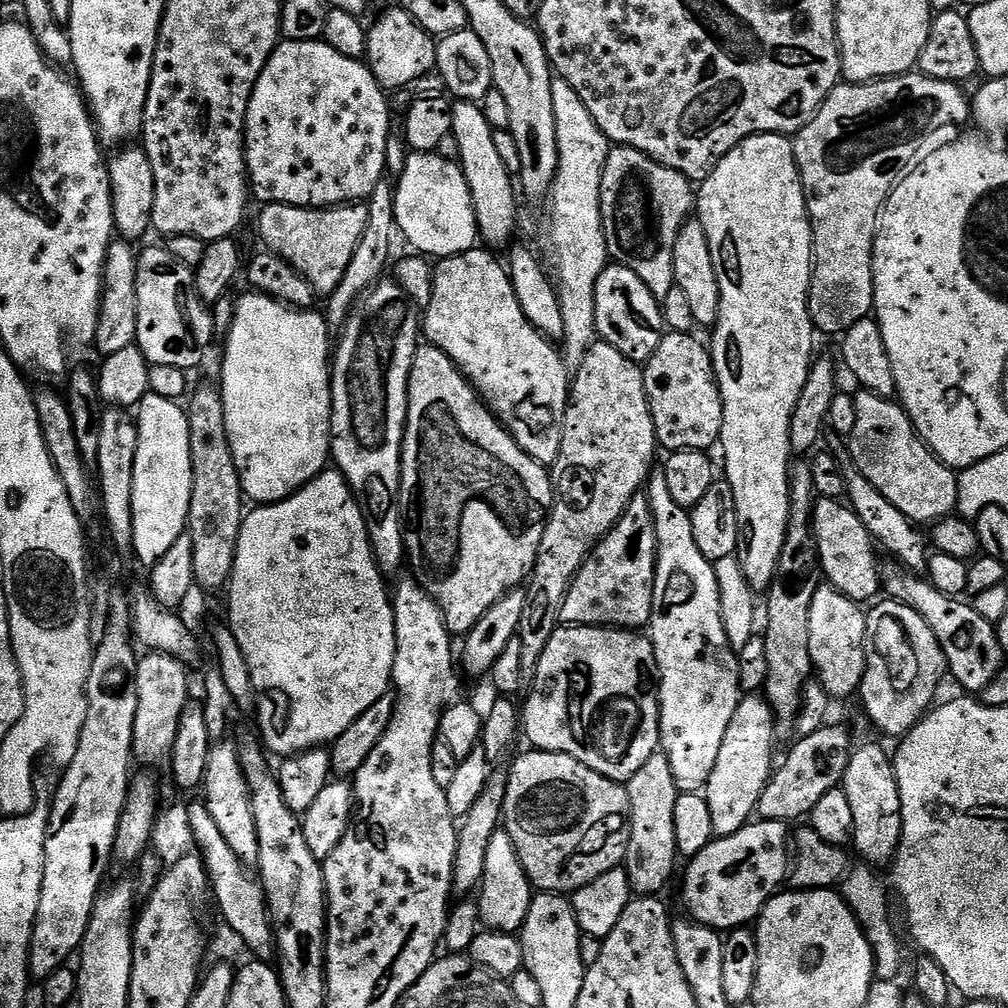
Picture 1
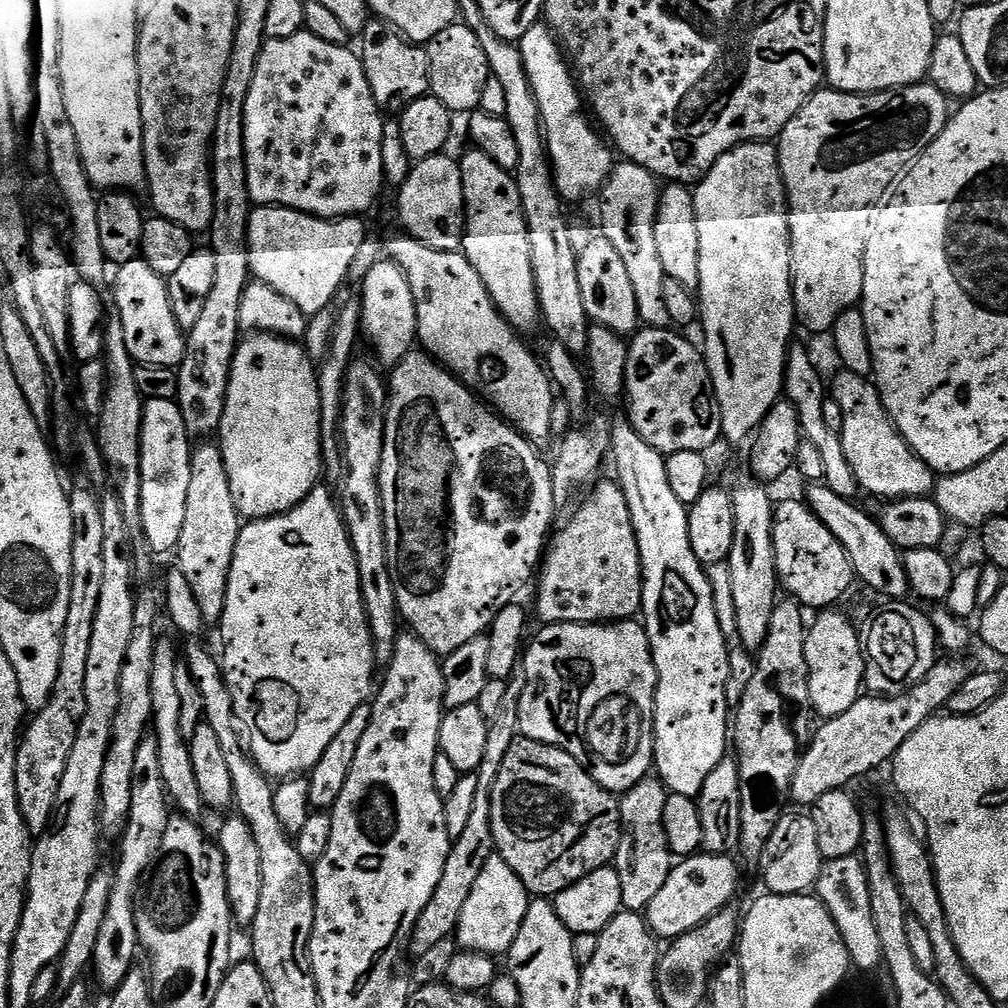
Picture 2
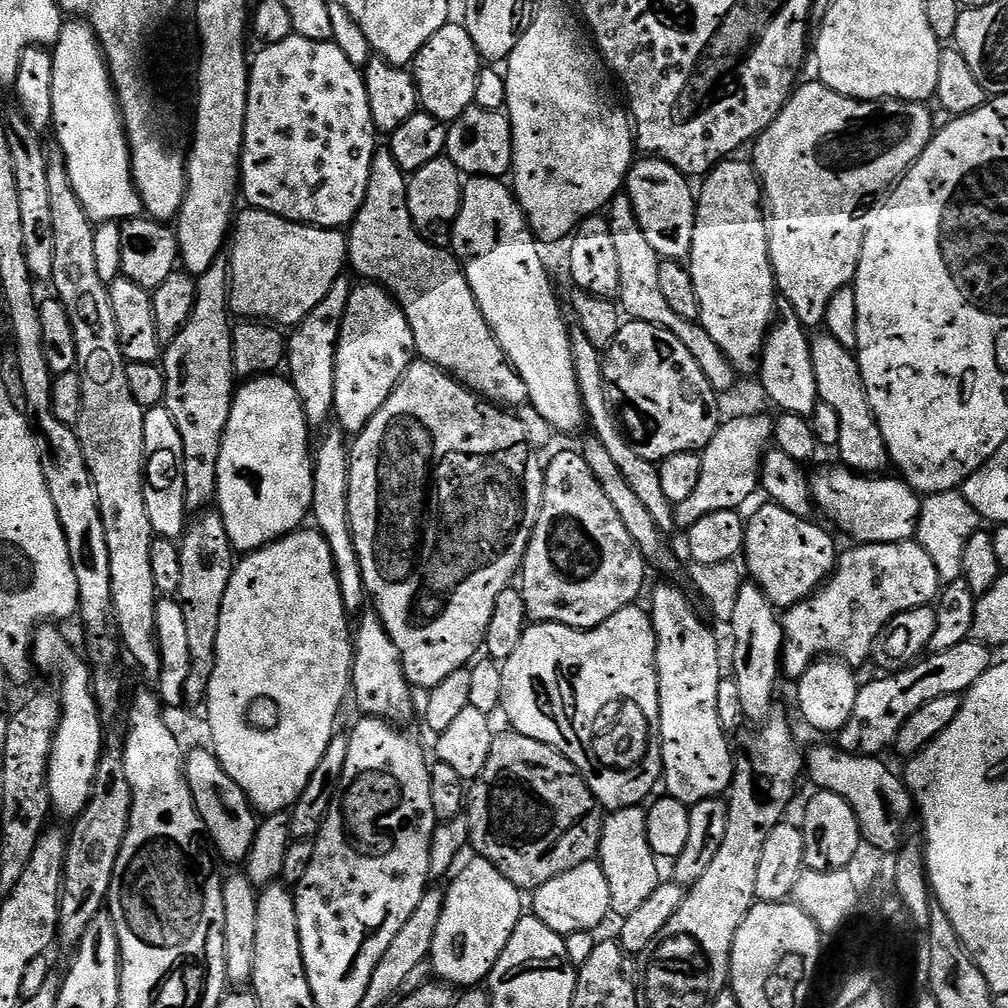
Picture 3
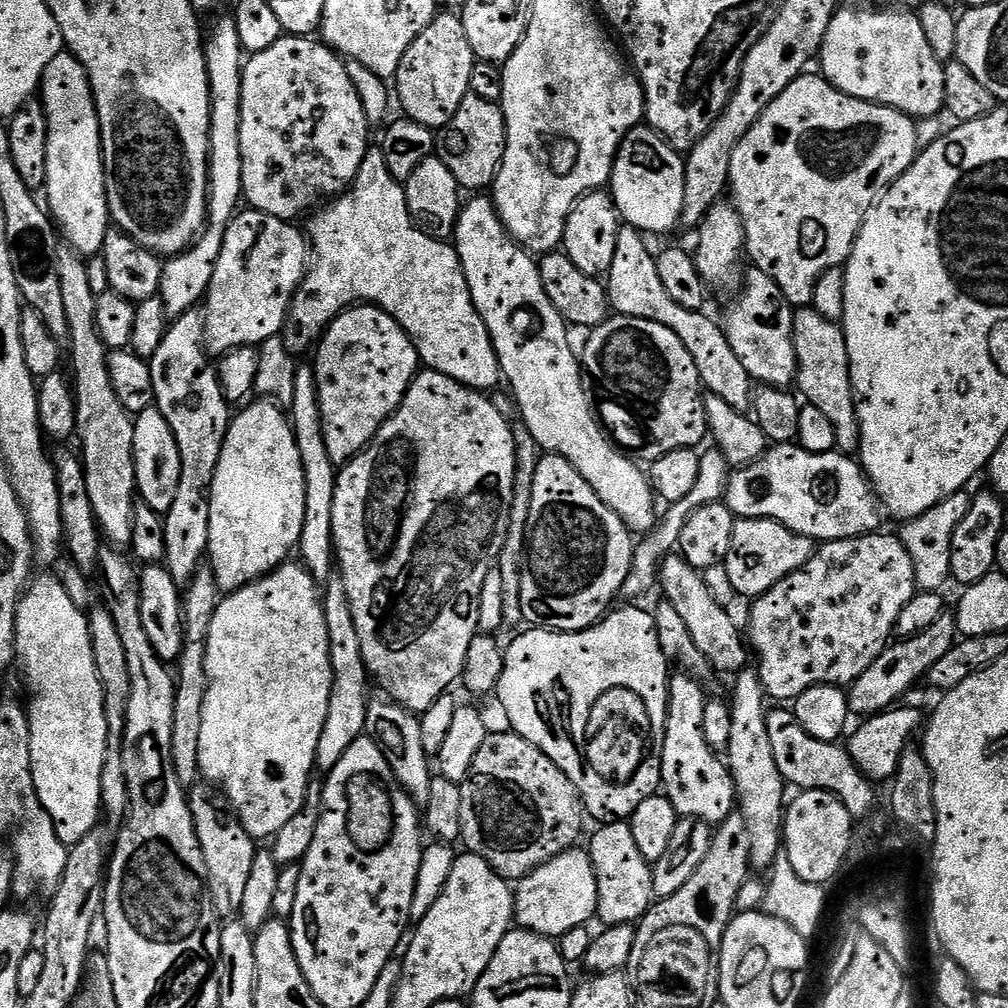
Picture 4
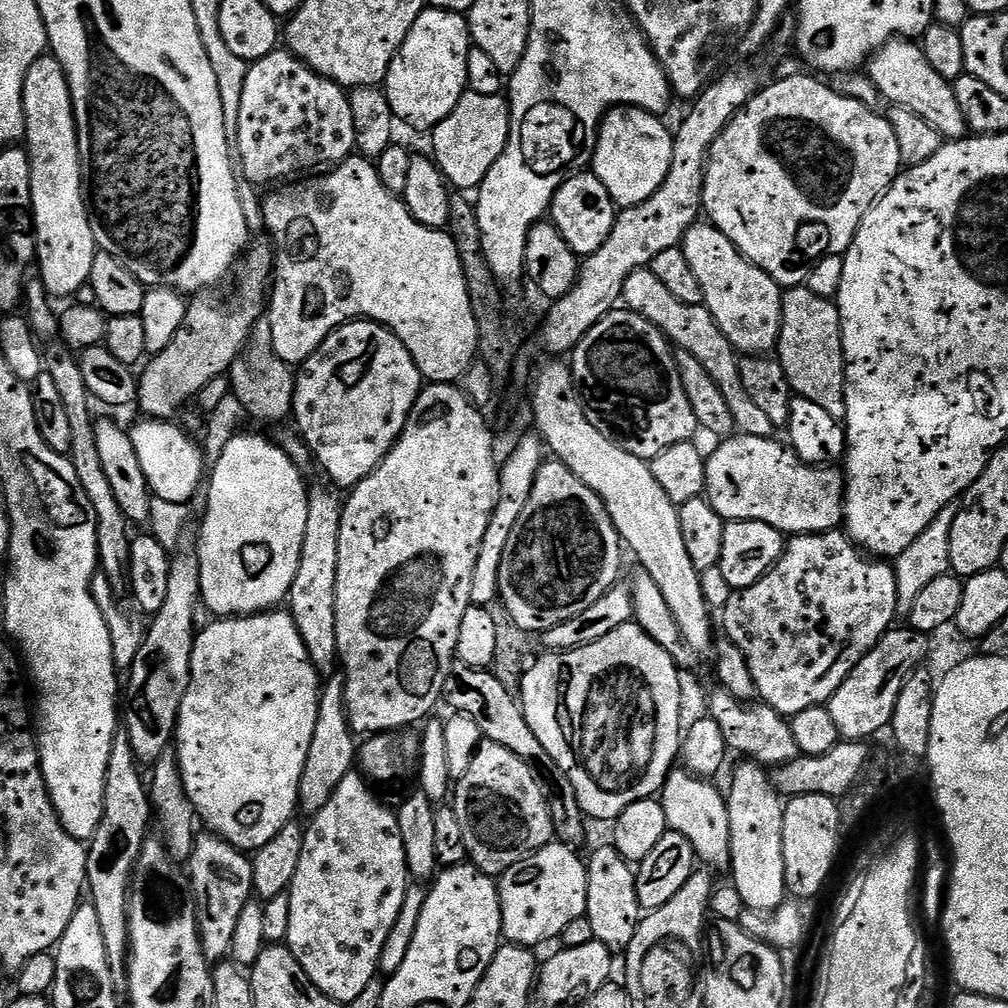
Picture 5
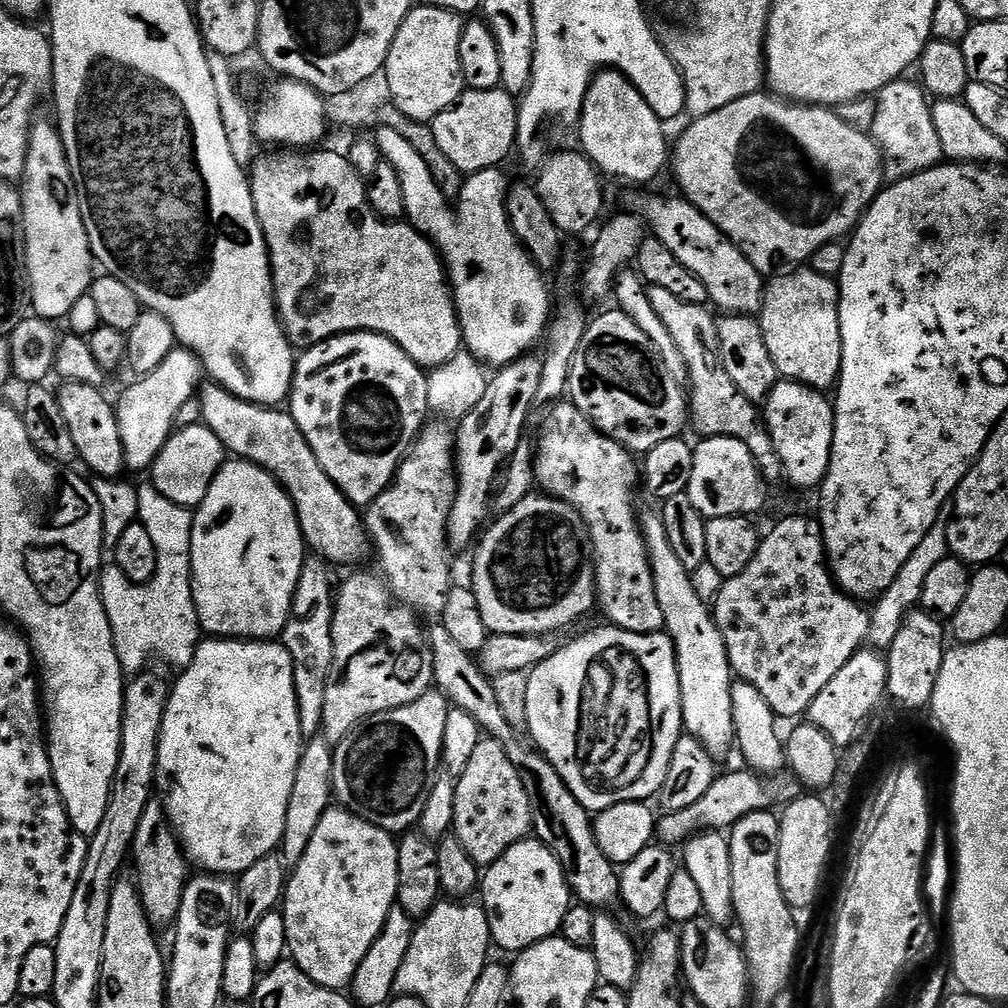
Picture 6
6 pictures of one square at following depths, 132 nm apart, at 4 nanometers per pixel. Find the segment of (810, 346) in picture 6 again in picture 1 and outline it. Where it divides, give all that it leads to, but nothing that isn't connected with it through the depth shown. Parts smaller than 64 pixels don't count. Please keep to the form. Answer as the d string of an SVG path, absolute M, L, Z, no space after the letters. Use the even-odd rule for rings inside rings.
M863 390L857 393L854 396L854 430L846 437L851 467L857 468L886 502L894 502L894 506L917 526L931 526L953 515L958 496L957 473L928 449L895 399Z

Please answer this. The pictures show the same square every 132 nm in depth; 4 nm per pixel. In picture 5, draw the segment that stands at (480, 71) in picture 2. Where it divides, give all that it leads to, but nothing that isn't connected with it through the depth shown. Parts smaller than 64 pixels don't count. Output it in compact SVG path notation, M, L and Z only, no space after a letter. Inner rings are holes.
M431 6L425 7L423 12L418 14L414 26L410 26L410 34L406 34L406 42L398 46L394 58L390 62L390 70L386 74L382 85L384 97L393 117L404 124L424 134L431 133L442 121L448 117L450 110L458 106L458 102L468 91L468 71L466 62L468 52L474 47L472 37L468 35L468 22L461 13L442 10Z

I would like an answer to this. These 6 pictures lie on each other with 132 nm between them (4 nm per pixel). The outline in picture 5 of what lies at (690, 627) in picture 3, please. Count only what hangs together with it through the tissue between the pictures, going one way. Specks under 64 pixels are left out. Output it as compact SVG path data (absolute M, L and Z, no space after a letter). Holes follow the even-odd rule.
M673 770L664 781L658 799L666 814L669 829L682 834L682 838L690 842L690 846L696 852L697 861L705 869L727 873L732 863L730 814L725 793L721 789L719 792L714 785L715 783L693 776L687 770Z

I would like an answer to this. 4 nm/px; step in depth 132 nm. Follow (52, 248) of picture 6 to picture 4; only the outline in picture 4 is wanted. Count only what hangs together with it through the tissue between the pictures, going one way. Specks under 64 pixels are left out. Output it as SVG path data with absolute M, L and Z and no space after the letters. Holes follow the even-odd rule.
M65 50L54 58L54 62L50 62L50 66L46 66L44 71L44 79L42 81L42 103L44 106L44 113L48 119L48 141L46 142L46 193L48 192L48 204L46 200L46 208L50 213L55 227L60 228L62 235L68 239L67 247L71 251L79 254L84 258L96 258L104 251L104 239L110 230L110 217L108 215L108 199L106 198L106 186L104 185L104 151L100 145L100 123L96 117L96 103L92 97L92 87L88 81L88 71L82 67L77 60L72 56L71 52Z

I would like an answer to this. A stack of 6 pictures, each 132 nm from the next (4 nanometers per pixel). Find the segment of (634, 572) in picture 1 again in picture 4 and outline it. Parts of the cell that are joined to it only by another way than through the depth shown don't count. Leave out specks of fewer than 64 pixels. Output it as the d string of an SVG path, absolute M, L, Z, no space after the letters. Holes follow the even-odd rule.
M541 455L538 470L534 470L524 568L521 571L523 623L554 632L581 632L599 624L617 603L615 600L618 600L626 582L626 574L630 574L633 551L633 533L624 525L622 518L614 514L614 510L610 510L598 494L594 494L590 482L586 482L586 478L582 478L582 474L578 474L566 458Z

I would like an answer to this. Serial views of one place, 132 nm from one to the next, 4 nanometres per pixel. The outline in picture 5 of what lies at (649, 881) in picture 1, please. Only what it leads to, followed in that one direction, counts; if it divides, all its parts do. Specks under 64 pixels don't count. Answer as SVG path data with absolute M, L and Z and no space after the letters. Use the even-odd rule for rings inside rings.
M614 846L600 848L592 857L587 857L586 867L588 870L588 911L586 913L590 922L593 940L602 942L613 954L623 953L629 946L636 933L636 927L642 919L642 909L637 901L636 873L633 865L623 860Z

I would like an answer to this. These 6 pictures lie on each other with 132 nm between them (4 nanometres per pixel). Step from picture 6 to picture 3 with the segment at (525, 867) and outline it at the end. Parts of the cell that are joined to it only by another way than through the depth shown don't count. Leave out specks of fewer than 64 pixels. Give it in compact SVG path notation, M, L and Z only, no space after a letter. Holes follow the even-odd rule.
M595 859L574 866L574 870L566 870L566 874L558 874L558 878L550 878L550 882L535 888L531 896L531 915L546 922L550 930L562 937L575 932L592 932L612 912L610 886L606 883L606 874L602 874L602 866Z

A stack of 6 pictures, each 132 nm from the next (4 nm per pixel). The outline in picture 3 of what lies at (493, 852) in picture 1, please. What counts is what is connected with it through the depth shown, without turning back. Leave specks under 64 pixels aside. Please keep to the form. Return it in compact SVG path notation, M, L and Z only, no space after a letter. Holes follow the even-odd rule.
M473 855L471 859L464 869L461 867L451 877L452 885L444 892L442 914L438 918L438 926L432 939L430 963L433 973L444 983L453 986L480 986L487 981L492 967L498 962L502 950L506 950L506 942L510 942L510 934L514 934L514 926L518 926L526 908L525 901L524 904L520 901L521 889L516 888L514 882L506 879L489 860L478 855Z

